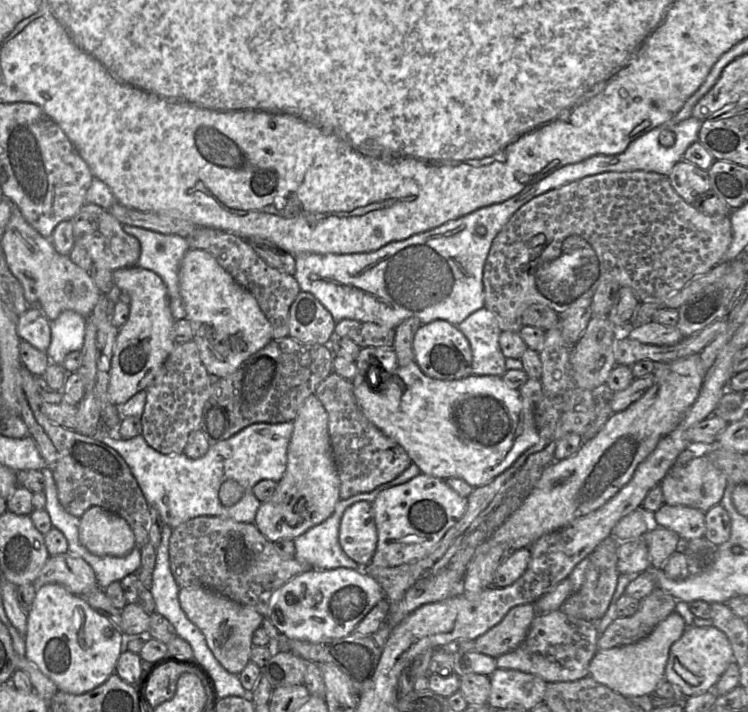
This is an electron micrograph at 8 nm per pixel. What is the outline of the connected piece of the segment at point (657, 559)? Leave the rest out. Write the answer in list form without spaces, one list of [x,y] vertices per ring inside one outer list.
[[[652,526],[644,538],[648,547],[651,567],[662,568],[667,559],[684,543],[672,530],[661,526]]]

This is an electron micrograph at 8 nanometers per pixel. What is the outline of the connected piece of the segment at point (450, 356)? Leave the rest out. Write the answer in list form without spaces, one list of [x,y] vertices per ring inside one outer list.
[[[445,320],[422,324],[414,335],[413,352],[415,363],[429,377],[458,380],[472,375],[472,351],[469,341],[457,325]]]

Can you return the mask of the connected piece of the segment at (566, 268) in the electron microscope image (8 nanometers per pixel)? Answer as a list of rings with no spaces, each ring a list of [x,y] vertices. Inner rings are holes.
[[[646,171],[604,172],[576,180],[560,188],[541,194],[521,206],[503,226],[492,242],[483,269],[485,308],[495,317],[501,331],[519,333],[524,326],[522,314],[532,304],[545,305],[557,314],[572,307],[590,306],[597,287],[602,282],[615,282],[630,287],[641,303],[662,304],[665,299],[683,289],[692,280],[708,273],[721,262],[732,242],[730,216],[710,216],[696,210],[674,190],[666,175]]]

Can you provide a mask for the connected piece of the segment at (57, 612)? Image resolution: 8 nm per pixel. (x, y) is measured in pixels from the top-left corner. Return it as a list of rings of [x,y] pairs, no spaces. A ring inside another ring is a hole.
[[[59,584],[38,585],[30,611],[27,613],[25,657],[49,677],[58,690],[83,694],[103,684],[112,674],[122,652],[123,633],[109,619],[96,612],[82,597]]]

